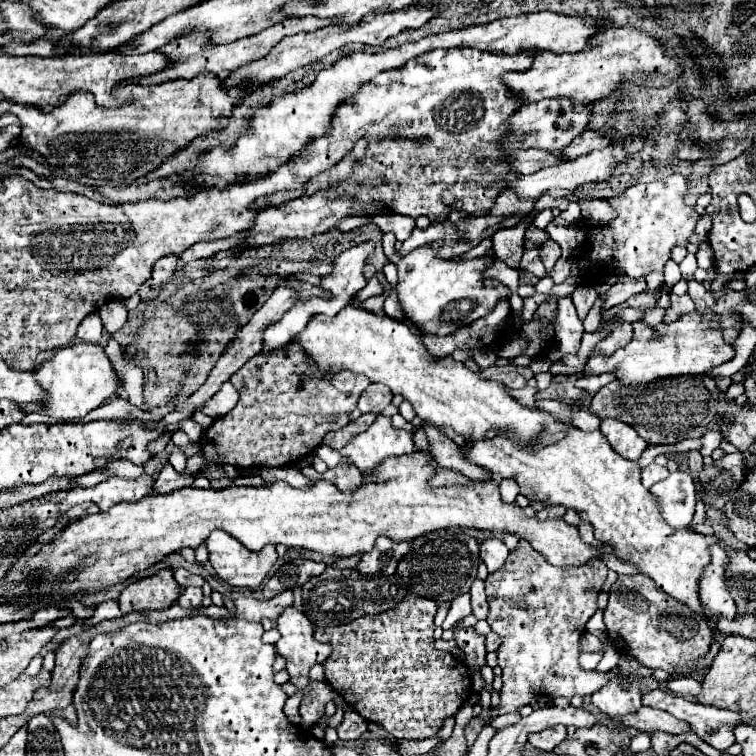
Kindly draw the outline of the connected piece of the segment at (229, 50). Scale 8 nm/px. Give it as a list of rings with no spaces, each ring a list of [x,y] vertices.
[[[291,17],[279,25],[273,25],[257,35],[251,35],[251,37],[243,37],[243,39],[237,39],[229,45],[209,45],[209,41],[205,41],[205,33],[191,33],[187,37],[179,37],[179,39],[173,39],[169,41],[169,45],[163,45],[161,49],[157,49],[159,53],[165,53],[169,59],[173,59],[173,63],[169,65],[169,69],[161,71],[161,73],[155,73],[155,75],[147,75],[147,77],[137,77],[137,79],[131,79],[129,83],[141,83],[141,85],[157,85],[161,81],[173,81],[173,79],[185,79],[185,77],[195,77],[203,71],[211,71],[219,77],[225,77],[227,73],[231,73],[233,69],[239,69],[241,65],[249,65],[251,61],[257,61],[261,57],[265,57],[283,37],[289,37],[289,35],[295,35],[295,33],[301,33],[301,31],[317,31],[321,27],[327,27],[329,21],[321,21],[319,17]]]

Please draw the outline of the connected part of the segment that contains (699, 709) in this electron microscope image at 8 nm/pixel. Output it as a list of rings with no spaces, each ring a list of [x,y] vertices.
[[[655,689],[643,695],[643,705],[663,709],[677,719],[683,719],[691,729],[711,747],[725,751],[731,747],[731,729],[743,721],[741,713],[731,713],[727,709],[715,709],[699,703],[691,703],[667,689]]]

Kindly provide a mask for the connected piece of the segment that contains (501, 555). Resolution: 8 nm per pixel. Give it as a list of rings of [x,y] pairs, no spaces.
[[[491,537],[481,543],[481,559],[489,571],[501,569],[507,555],[509,555],[509,549],[505,547],[505,543],[499,537]]]

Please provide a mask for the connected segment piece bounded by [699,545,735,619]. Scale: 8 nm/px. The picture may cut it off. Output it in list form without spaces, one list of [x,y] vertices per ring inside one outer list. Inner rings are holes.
[[[713,545],[711,547],[713,561],[705,569],[703,579],[699,583],[701,587],[701,603],[711,613],[721,613],[727,619],[733,619],[735,615],[735,601],[729,595],[729,589],[725,585],[725,567],[727,567],[727,553],[723,547]]]

